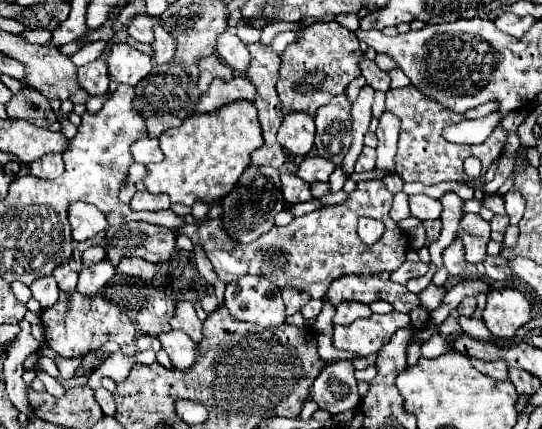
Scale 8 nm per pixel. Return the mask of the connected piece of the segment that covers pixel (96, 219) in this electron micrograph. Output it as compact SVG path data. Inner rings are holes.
M87 203L71 205L69 223L73 229L75 241L87 241L107 229L107 217L95 205L87 205Z

